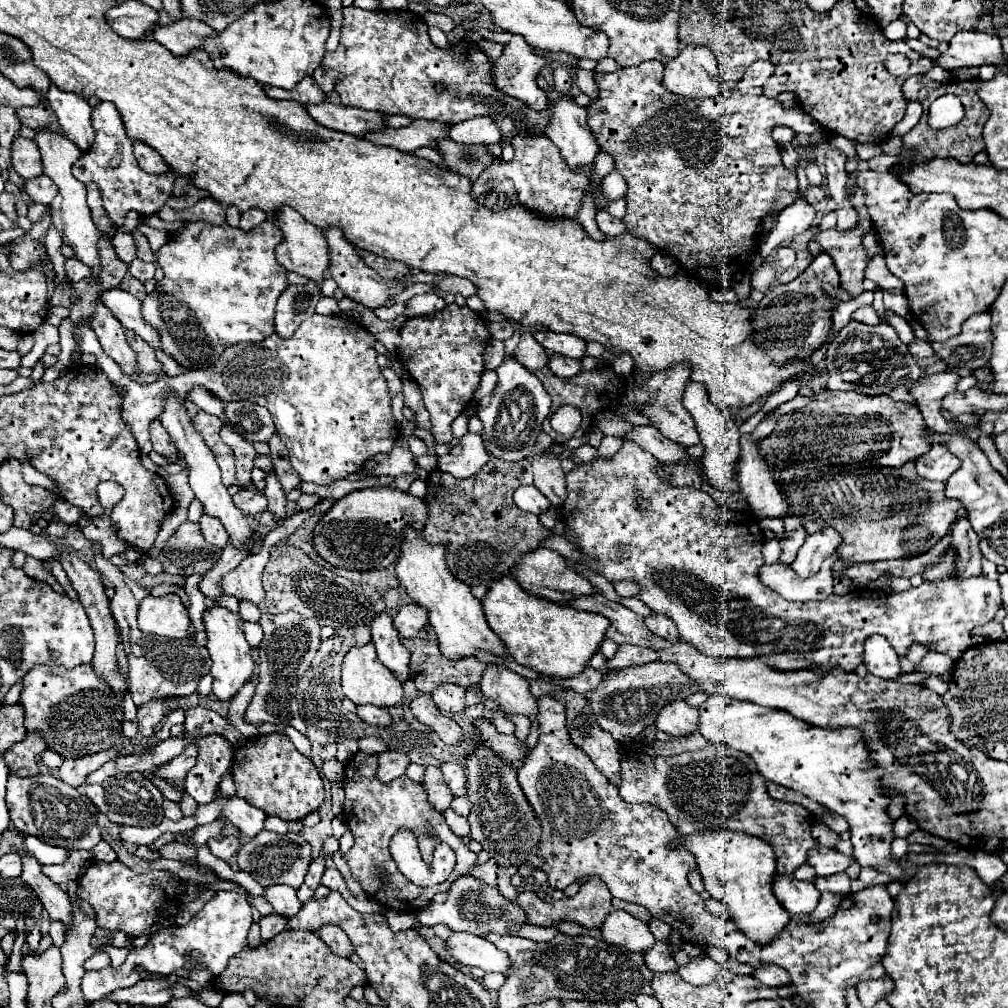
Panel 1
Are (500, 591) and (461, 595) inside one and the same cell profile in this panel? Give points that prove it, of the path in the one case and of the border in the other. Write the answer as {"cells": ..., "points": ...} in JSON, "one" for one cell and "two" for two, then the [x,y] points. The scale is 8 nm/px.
{"cells":"two","points":[[481,600],[487,622],[491,630],[503,642],[507,654]]}

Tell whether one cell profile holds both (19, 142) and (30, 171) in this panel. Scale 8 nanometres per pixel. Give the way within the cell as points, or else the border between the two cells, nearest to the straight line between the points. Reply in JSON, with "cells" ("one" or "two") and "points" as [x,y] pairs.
{"cells":"one","points":[[29,156]]}

